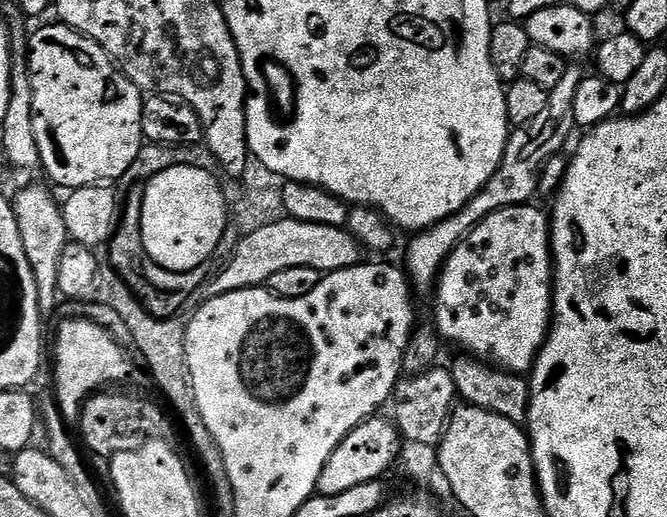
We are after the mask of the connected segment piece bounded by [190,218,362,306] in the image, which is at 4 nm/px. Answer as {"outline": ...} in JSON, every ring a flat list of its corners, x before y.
{"outline":[[285,218,239,238,240,245,233,250,232,257,224,264,224,269,217,276,215,273,201,288,191,293,190,300,193,300,193,305,202,305,207,300,243,288,267,285,270,274,278,274,278,270,290,270,290,266,310,266,322,274,327,274,352,268,362,260,360,244,348,233,347,227,318,225,314,222]]}

